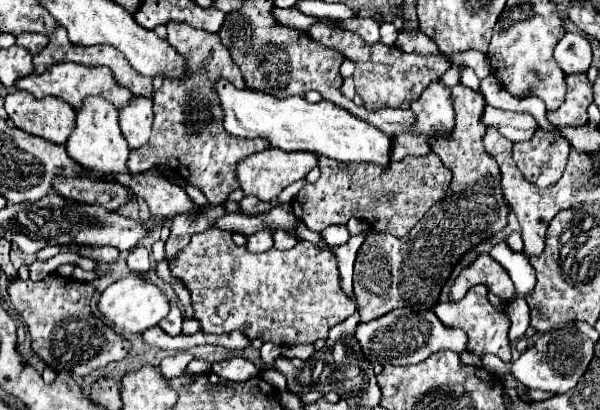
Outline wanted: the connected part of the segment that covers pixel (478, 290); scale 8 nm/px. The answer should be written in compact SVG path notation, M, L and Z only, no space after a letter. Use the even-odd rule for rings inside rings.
M482 284L472 286L460 302L436 304L432 308L432 312L438 316L438 320L444 326L448 326L448 328L460 328L460 330L466 332L466 336L468 336L468 352L472 352L476 356L494 354L500 360L510 362L510 342L508 342L510 320L508 320L508 316L502 310L494 308L488 302L488 290L486 290L486 286L482 286Z

